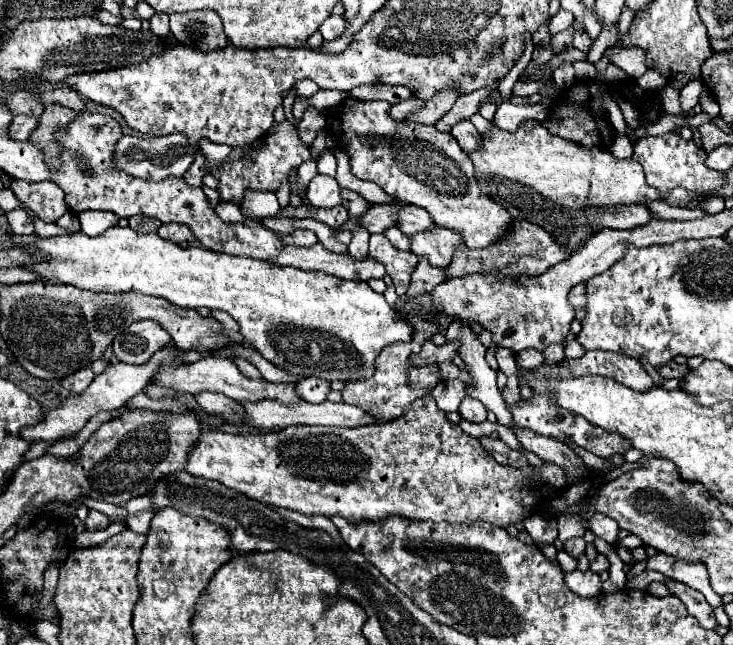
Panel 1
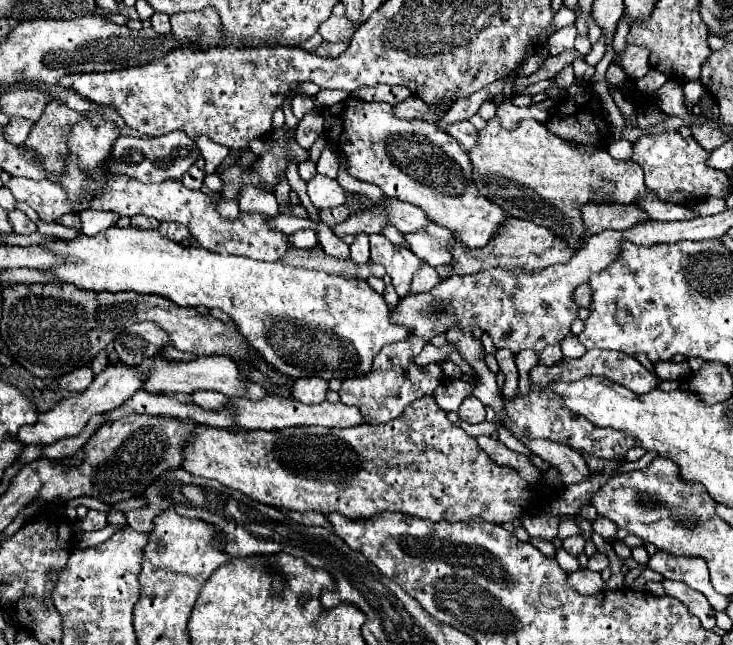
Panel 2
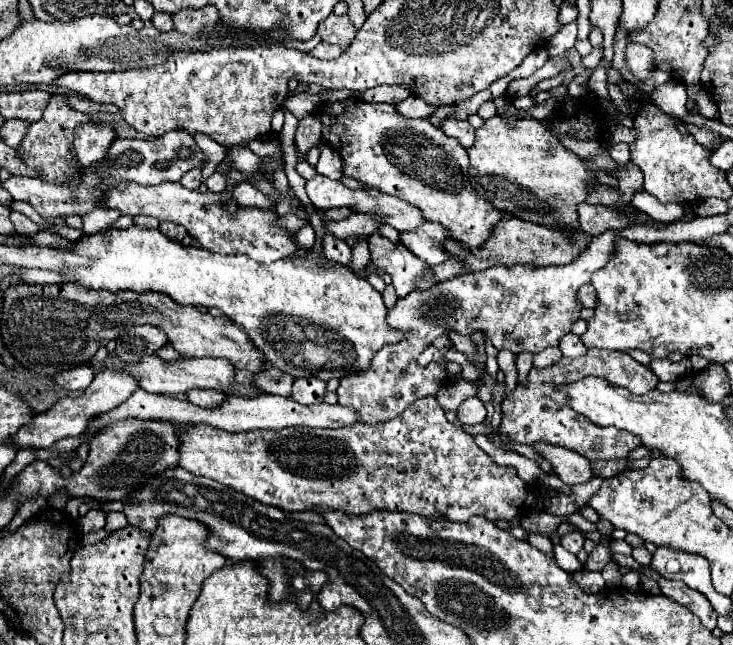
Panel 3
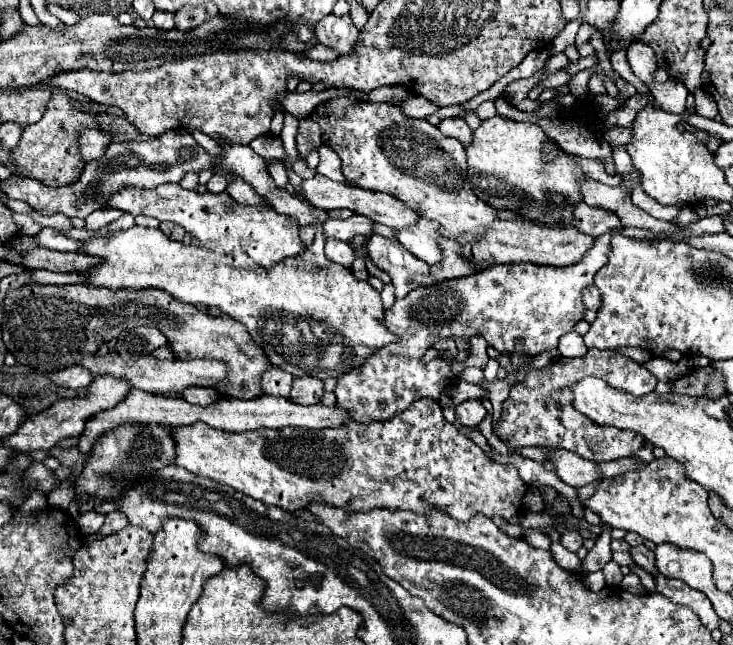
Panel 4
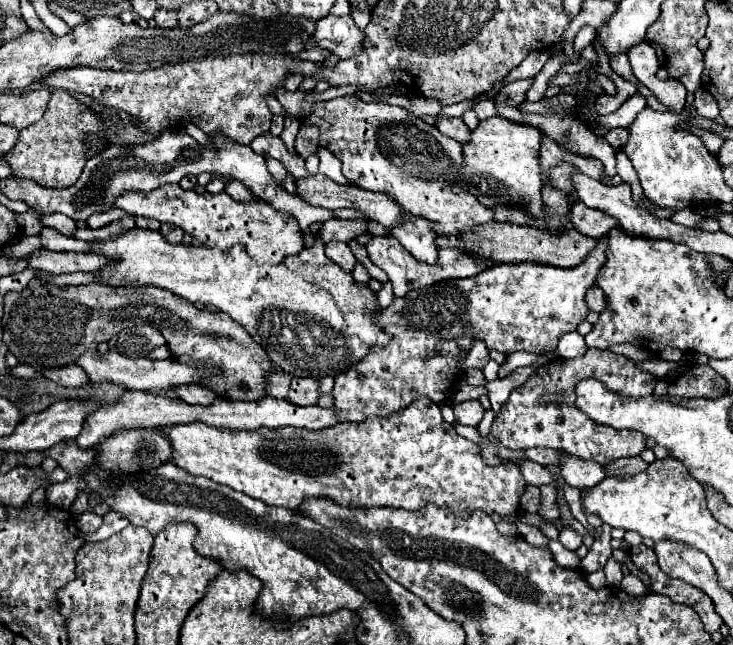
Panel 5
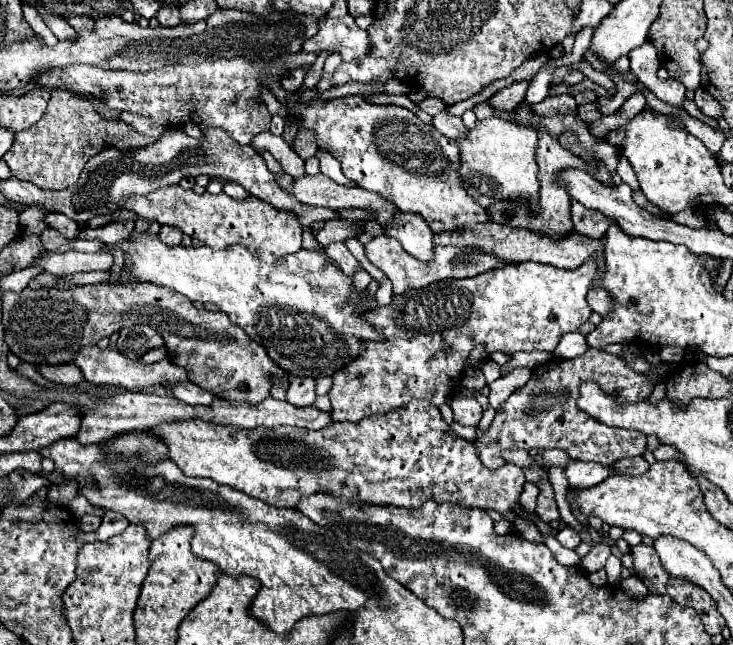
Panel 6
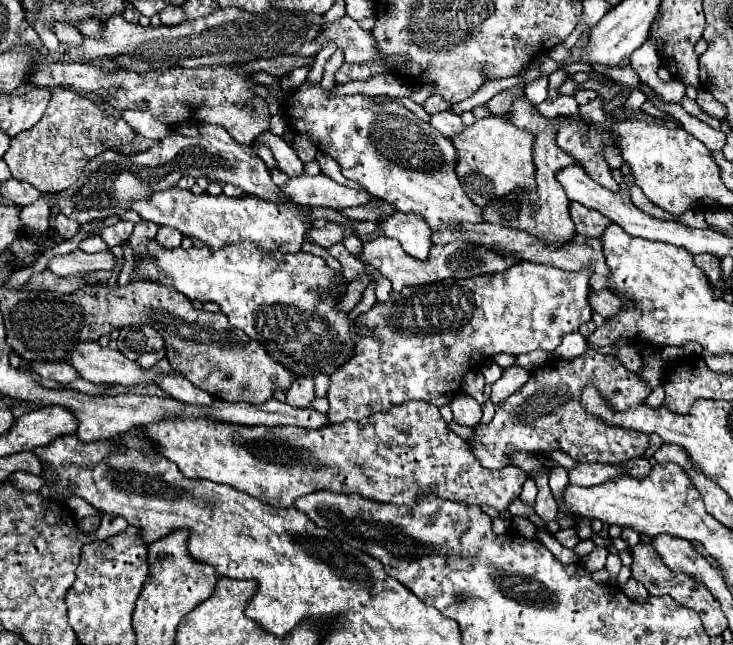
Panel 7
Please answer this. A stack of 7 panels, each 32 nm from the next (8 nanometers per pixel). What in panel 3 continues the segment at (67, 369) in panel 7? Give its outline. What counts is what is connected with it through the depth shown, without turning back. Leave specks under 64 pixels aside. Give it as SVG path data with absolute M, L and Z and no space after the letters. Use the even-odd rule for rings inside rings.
M76 366L54 378L54 382L64 390L86 390L92 380L94 380L94 372L90 366Z

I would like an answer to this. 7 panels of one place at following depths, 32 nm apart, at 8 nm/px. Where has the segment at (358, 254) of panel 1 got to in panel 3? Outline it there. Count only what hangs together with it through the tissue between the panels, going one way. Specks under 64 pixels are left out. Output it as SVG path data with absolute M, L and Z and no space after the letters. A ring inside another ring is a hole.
M358 238L356 244L352 246L352 264L354 264L354 268L362 268L368 262L370 262L368 242L366 242L366 238Z

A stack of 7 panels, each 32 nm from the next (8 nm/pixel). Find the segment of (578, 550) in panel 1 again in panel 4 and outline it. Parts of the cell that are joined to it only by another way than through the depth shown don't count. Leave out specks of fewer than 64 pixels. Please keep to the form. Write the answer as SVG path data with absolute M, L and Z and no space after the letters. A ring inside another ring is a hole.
M566 530L562 536L560 536L560 544L566 548L566 550L570 550L570 552L578 552L580 548L582 548L582 542L584 542L584 538L582 538L582 534L578 532L578 530Z

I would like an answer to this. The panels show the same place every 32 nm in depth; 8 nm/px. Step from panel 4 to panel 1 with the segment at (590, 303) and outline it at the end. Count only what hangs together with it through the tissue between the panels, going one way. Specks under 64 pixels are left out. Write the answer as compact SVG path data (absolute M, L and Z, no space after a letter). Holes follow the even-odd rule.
M584 284L574 286L574 288L570 290L570 294L568 294L568 300L570 300L570 304L572 304L574 308L582 308L582 306L586 304L586 292L584 292Z

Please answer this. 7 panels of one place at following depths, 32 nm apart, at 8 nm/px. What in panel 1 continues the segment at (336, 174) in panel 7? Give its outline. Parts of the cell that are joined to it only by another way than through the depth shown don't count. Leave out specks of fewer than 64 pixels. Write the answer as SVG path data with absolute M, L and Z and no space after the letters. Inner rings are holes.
M330 150L320 156L320 160L318 160L318 172L320 174L328 174L328 176L336 174L336 158L334 158L334 154Z

